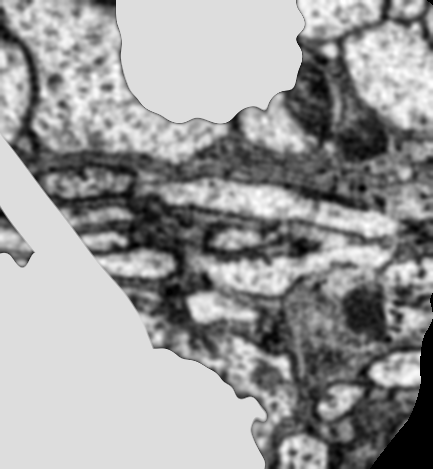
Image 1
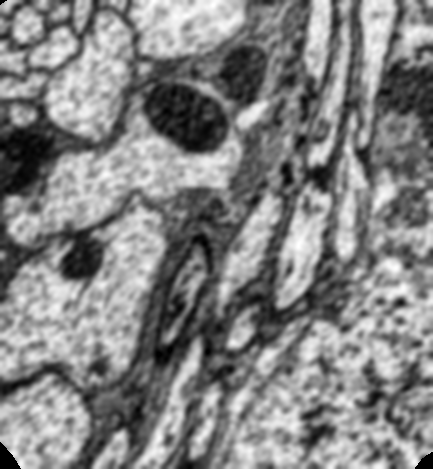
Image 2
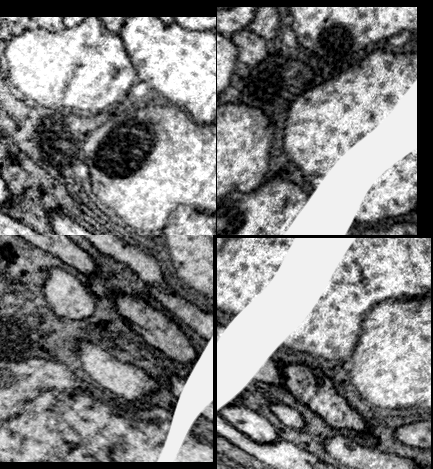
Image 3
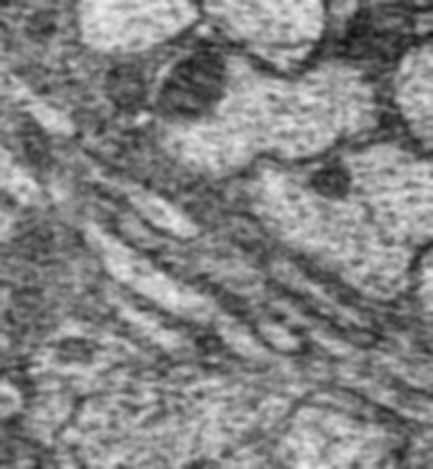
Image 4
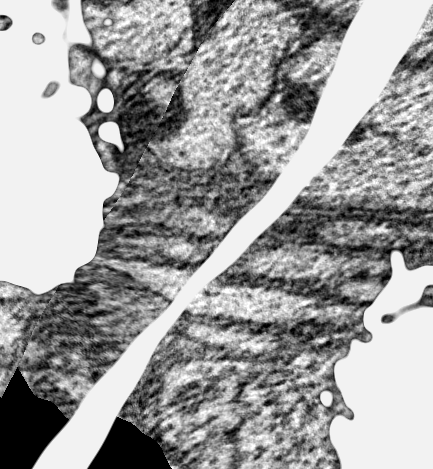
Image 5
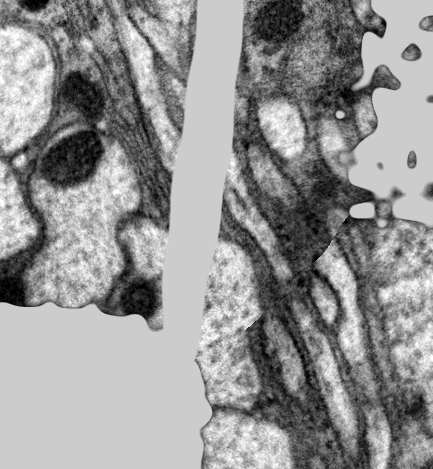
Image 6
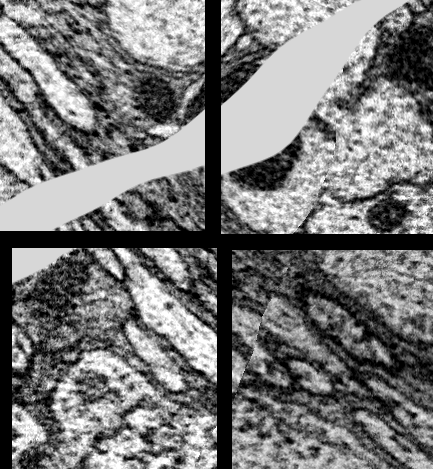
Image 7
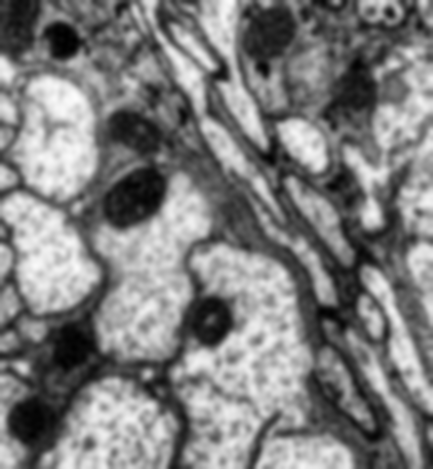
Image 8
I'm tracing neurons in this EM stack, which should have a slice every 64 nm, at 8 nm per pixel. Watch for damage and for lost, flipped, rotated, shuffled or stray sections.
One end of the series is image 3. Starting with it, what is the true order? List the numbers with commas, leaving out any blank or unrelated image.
3, 8, 6, 1, 4, 5, 7, 2

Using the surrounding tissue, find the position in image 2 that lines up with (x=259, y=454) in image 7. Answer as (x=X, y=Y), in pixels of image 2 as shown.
(x=324, y=376)

